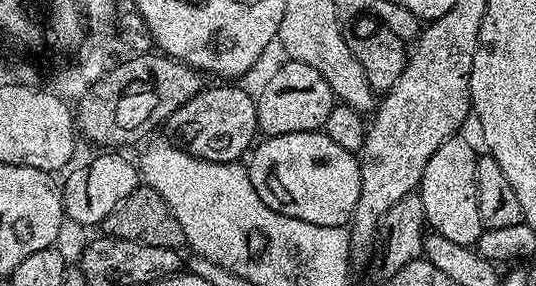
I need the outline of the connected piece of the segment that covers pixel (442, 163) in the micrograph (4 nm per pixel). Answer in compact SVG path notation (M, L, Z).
M465 135L450 136L428 158L420 185L420 195L424 202L424 214L427 225L433 231L444 234L460 246L477 245L477 240L484 235L480 218L480 202L476 202L476 166L479 153L465 140Z

